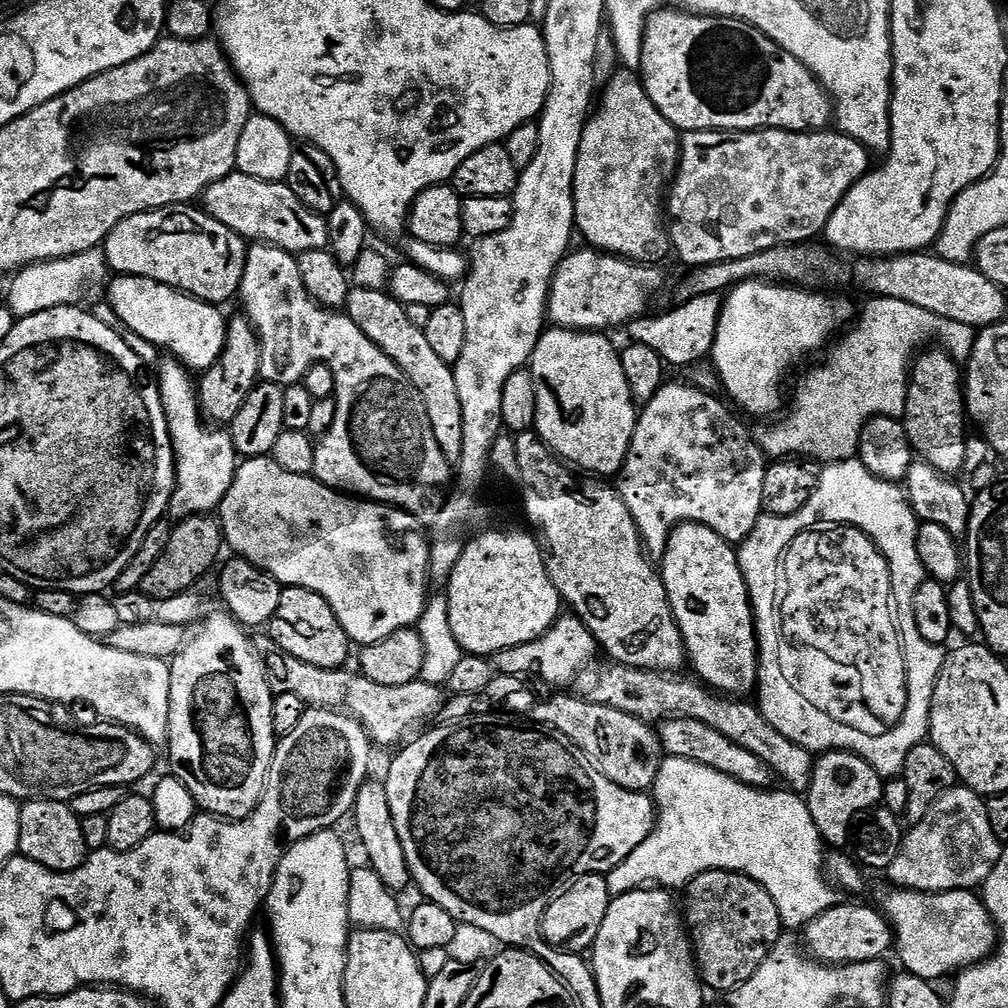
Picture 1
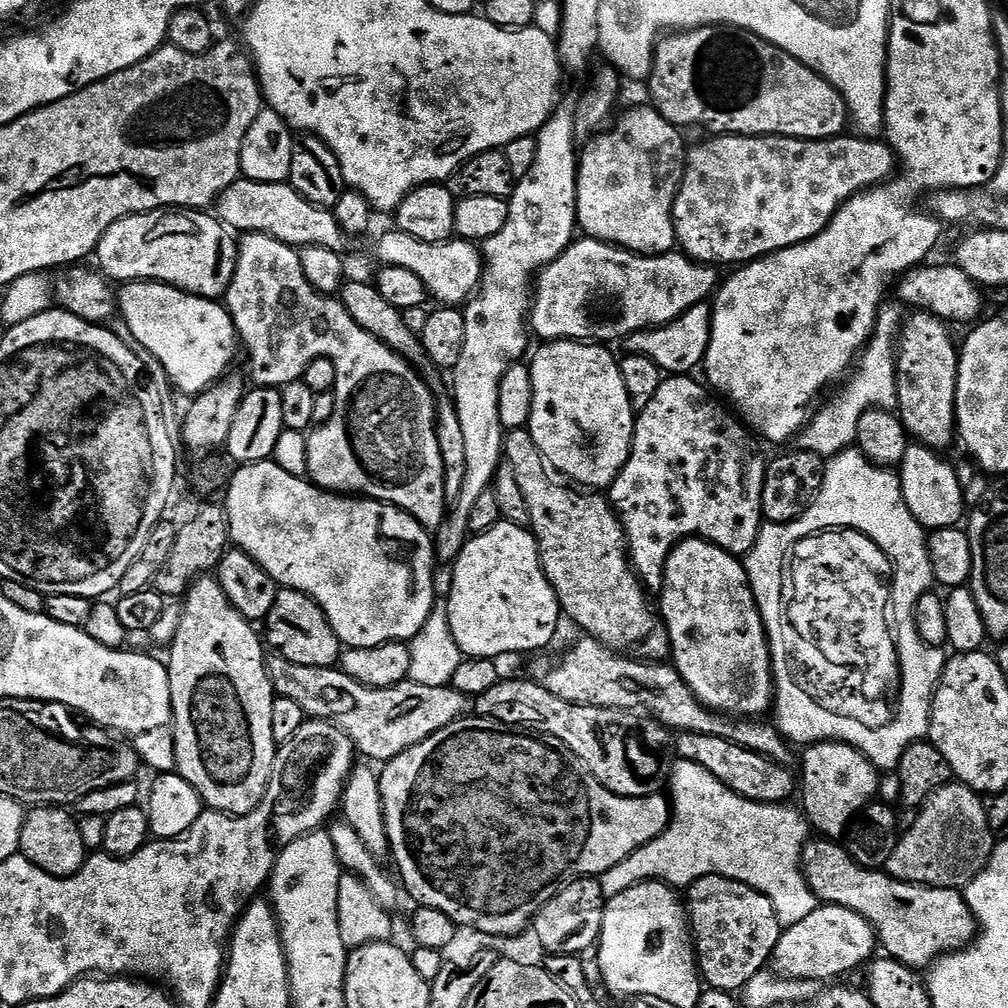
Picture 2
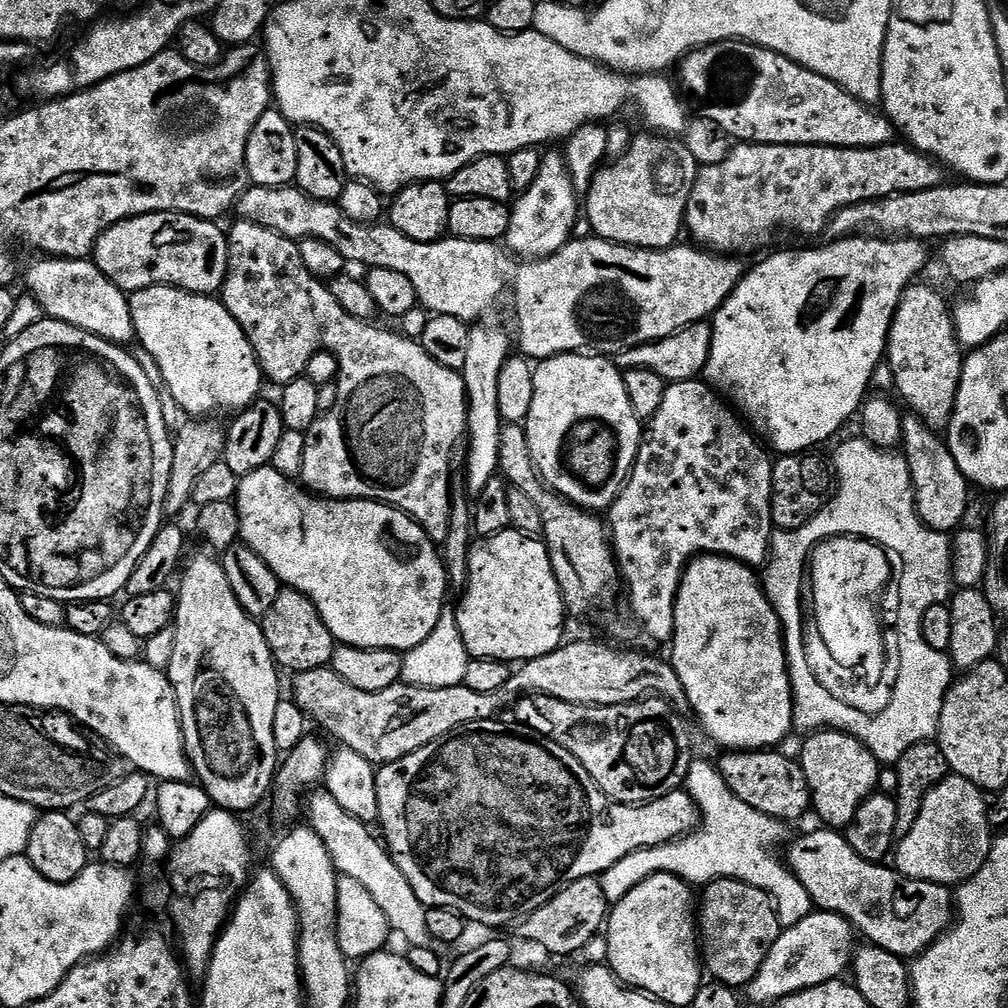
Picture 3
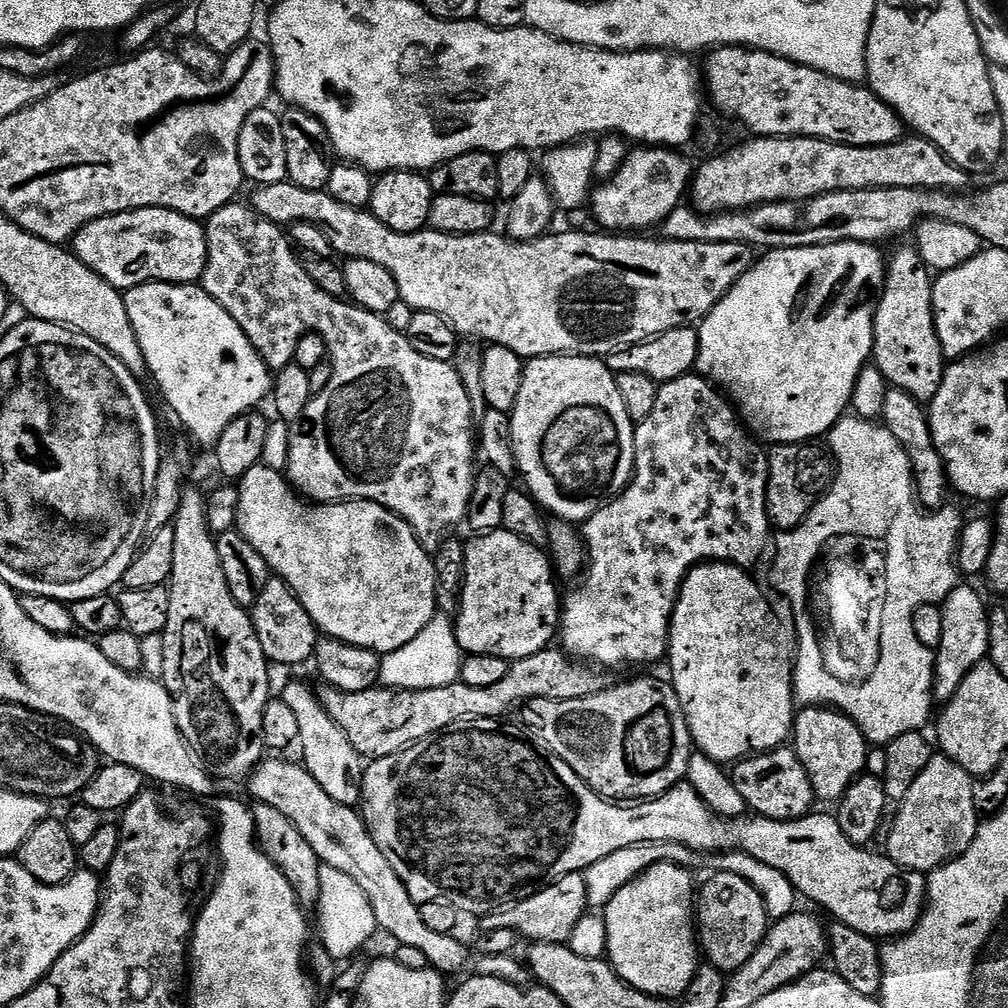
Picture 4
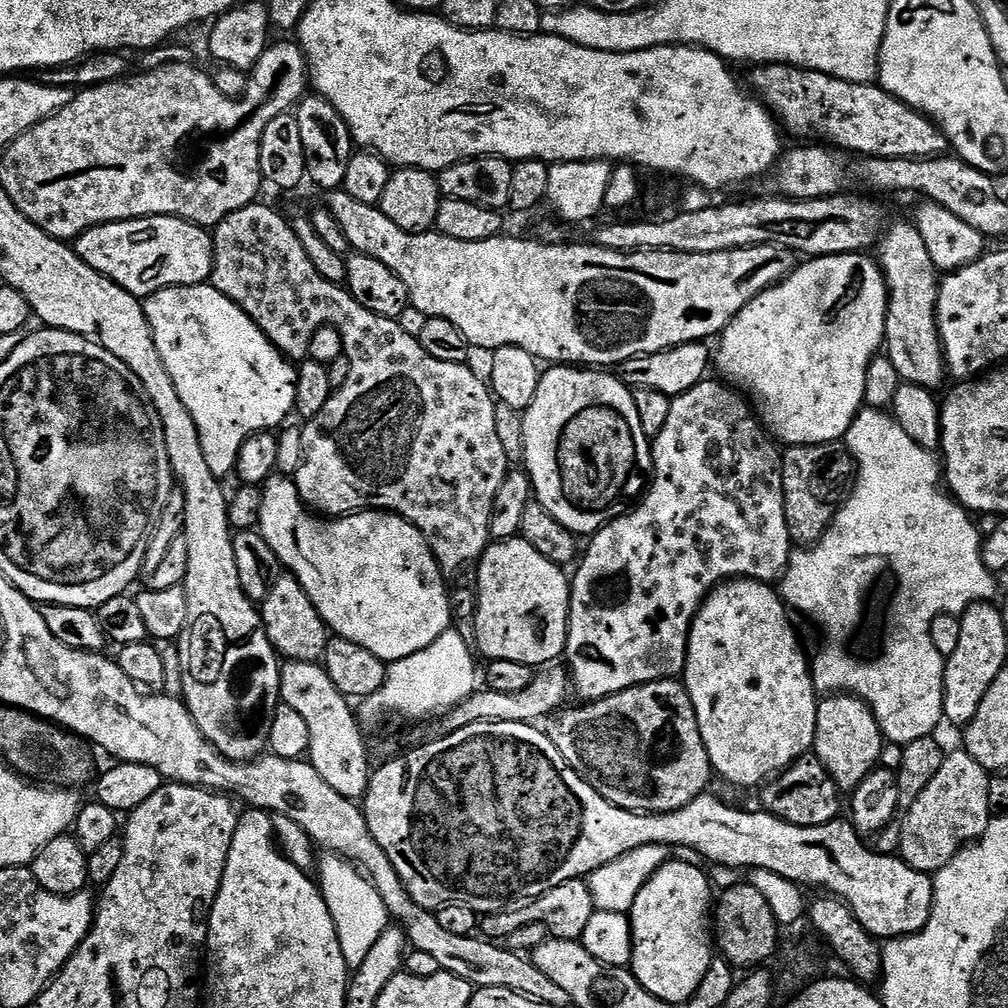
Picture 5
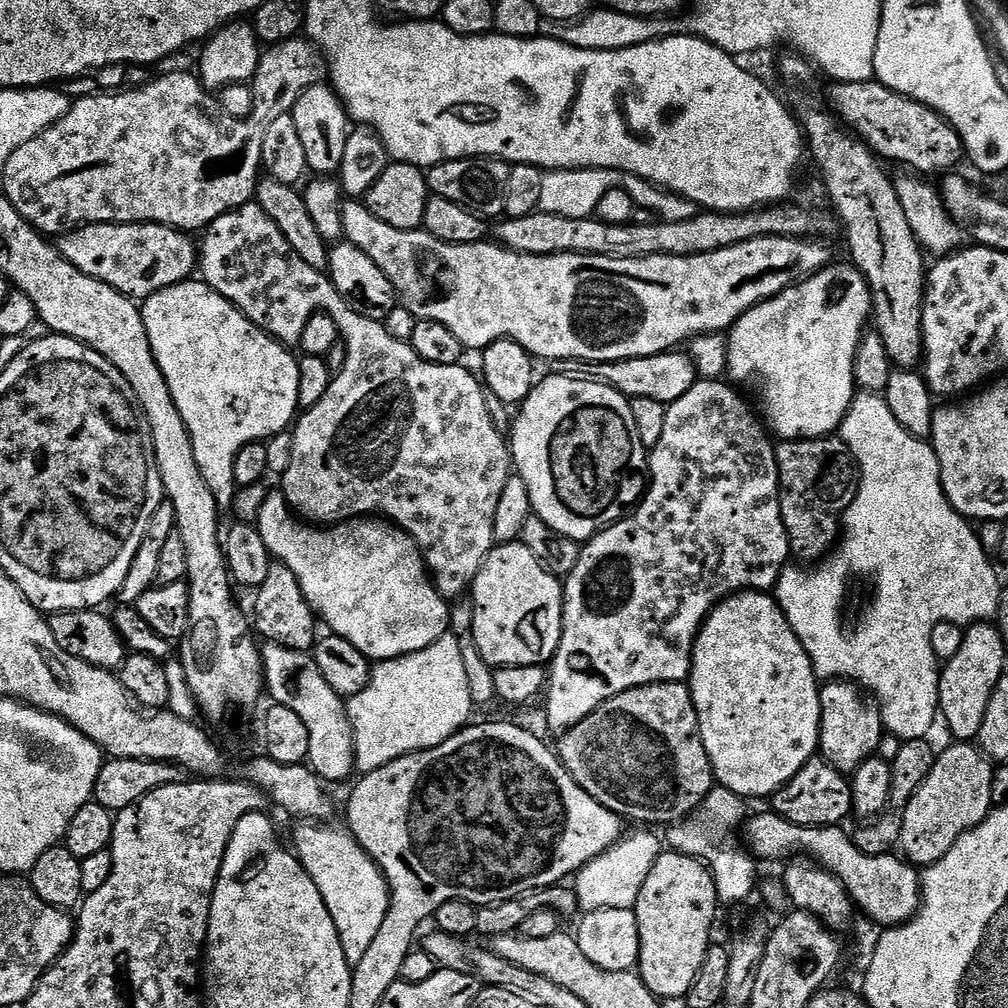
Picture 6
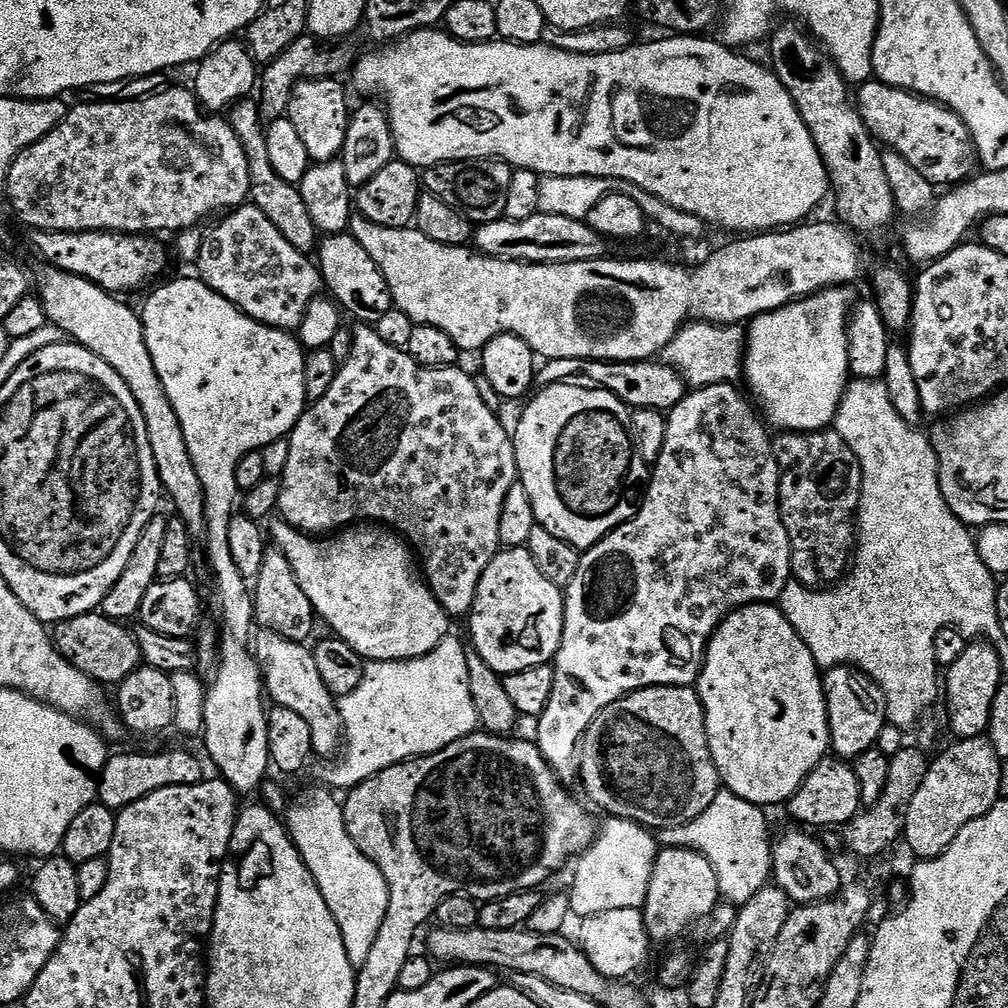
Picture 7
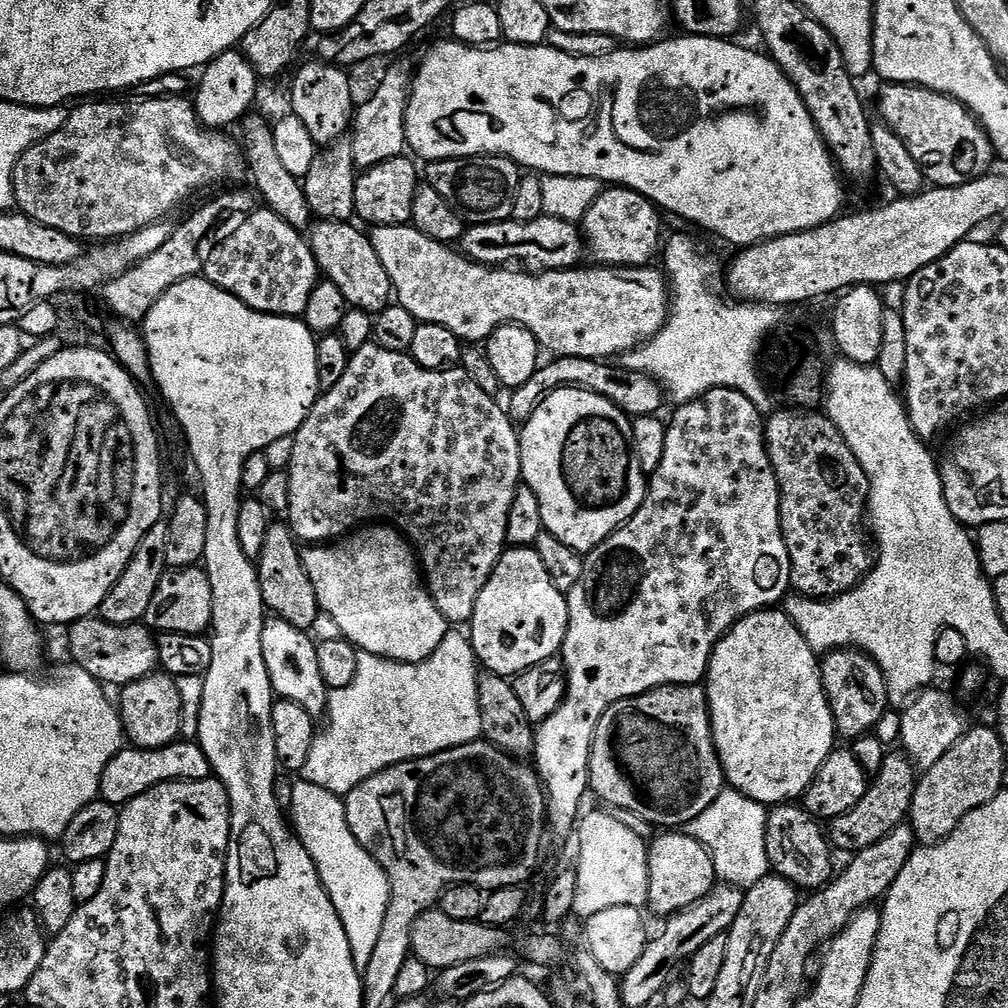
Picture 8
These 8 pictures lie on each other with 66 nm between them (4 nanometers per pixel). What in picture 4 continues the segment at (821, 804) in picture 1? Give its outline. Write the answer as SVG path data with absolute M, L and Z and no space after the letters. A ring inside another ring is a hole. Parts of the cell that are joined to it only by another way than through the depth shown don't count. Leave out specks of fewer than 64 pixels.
M808 706L796 717L794 751L810 774L819 801L840 802L844 799L853 781L865 775L868 750L870 743L863 731L840 710L827 706Z

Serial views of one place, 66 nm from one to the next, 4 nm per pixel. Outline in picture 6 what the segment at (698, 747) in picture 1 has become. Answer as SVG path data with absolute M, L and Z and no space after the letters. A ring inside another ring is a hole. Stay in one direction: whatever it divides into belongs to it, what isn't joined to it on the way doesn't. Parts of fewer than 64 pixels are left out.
M813 758L770 798L771 811L803 828L831 828L852 816L852 785L845 773L823 758Z

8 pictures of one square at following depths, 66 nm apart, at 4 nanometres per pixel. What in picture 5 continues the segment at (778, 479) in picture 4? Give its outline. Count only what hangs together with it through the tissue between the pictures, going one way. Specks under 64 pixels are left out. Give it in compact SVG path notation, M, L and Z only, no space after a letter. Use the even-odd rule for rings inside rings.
M840 442L798 444L783 453L780 481L784 487L784 517L788 532L797 545L813 545L828 530L834 515L846 499L853 476L852 455Z

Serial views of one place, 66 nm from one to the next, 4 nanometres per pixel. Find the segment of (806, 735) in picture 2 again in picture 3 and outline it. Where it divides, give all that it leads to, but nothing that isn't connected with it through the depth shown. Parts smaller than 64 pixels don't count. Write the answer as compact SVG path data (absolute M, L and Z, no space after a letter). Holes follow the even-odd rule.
M857 438L857 440L848 440L844 445L841 446L840 449L836 452L836 468L834 464L834 491L831 493L831 496L828 498L823 508L820 508L819 511L816 512L816 516L814 518L810 518L805 522L801 528L794 528L791 530L776 530L772 533L772 545L770 547L770 559L767 561L766 567L762 572L762 587L764 593L768 596L768 600L772 603L772 608L776 612L777 619L781 623L782 627L782 635L785 639L785 652L787 654L788 660L788 676L791 678L792 684L792 703L794 705L792 709L792 723L794 725L795 731L798 733L804 732L803 734L811 734L814 732L818 732L821 730L831 730L833 732L850 732L852 735L857 736L862 743L867 746L868 749L876 755L876 759L880 761L881 765L884 766L894 766L897 762L900 761L900 756L904 752L905 748L909 748L910 746L914 746L915 744L923 744L925 742L931 741L933 737L937 735L940 731L940 715L942 714L942 706L944 705L944 696L948 693L949 688L952 687L954 683L954 675L952 676L952 672L954 673L954 665L952 661L949 659L948 652L939 652L938 650L934 650L934 646L930 646L926 642L926 638L922 638L922 618L926 614L926 610L930 610L930 606L934 606L935 604L943 604L945 601L949 599L950 593L954 588L954 581L952 578L952 549L950 547L950 540L945 533L940 531L936 531L934 529L929 528L929 526L921 520L917 508L915 498L913 496L912 482L911 482L911 474L908 469L907 462L904 459L903 455L899 451L896 450L885 450L882 448L875 448L875 446L870 443L869 440L863 438ZM891 512L908 512L908 514L896 514L892 518L892 524L888 525L888 515ZM831 534L860 534L860 540L866 540L866 544L868 546L881 546L884 549L885 553L889 554L889 559L891 561L891 568L893 572L892 584L894 588L894 594L896 596L897 604L896 604L896 660L900 665L896 668L896 685L892 688L892 697L889 698L888 704L886 703L881 707L880 711L869 715L864 711L852 711L851 708L845 708L840 701L833 697L830 694L830 690L826 690L826 686L821 684L819 677L813 674L810 666L809 666L809 649L806 650L804 648L804 644L802 642L802 612L800 610L800 590L802 588L802 580L806 578L806 566L802 564L802 560L807 561L810 556L810 551L813 546L819 545L823 543Z

